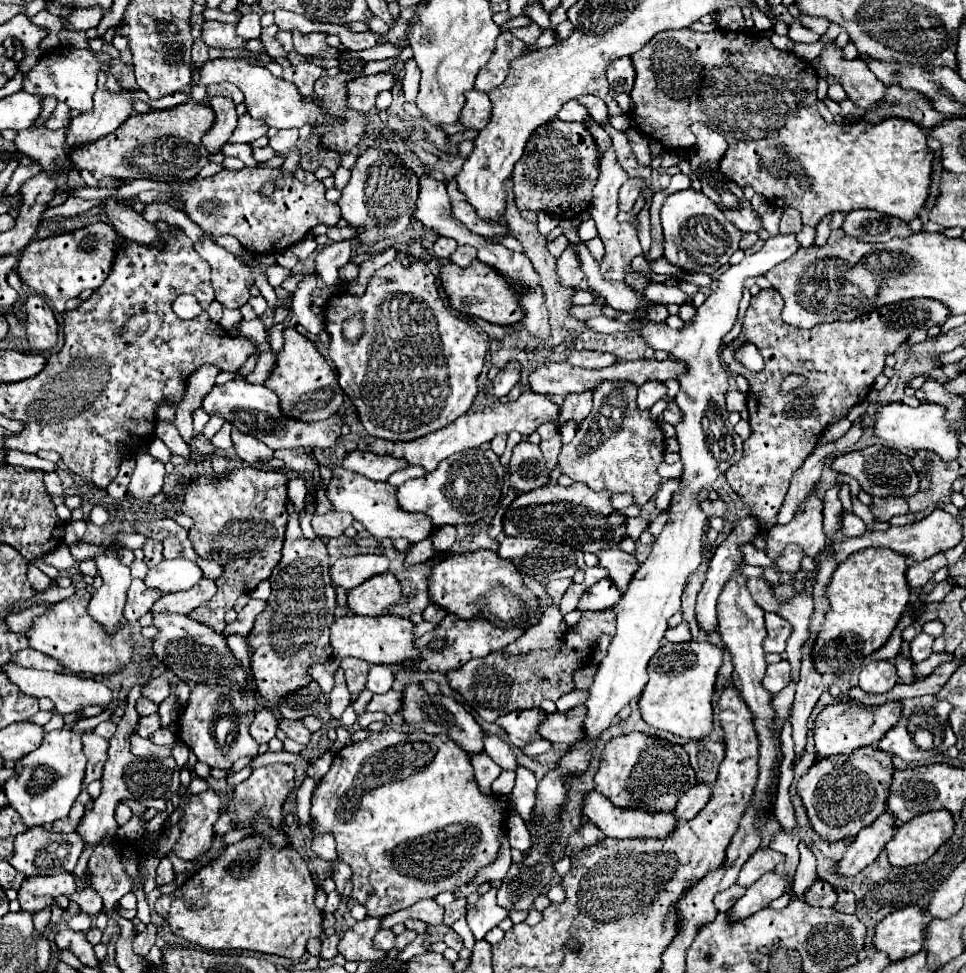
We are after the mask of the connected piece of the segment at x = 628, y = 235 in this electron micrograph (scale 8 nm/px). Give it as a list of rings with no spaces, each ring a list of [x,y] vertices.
[[[608,148],[604,152],[602,160],[600,160],[600,176],[598,176],[598,184],[594,188],[594,198],[592,198],[592,204],[590,204],[592,208],[588,208],[588,212],[592,214],[592,218],[596,222],[598,236],[602,238],[604,248],[606,248],[606,252],[602,256],[602,262],[600,262],[600,268],[602,268],[602,276],[608,278],[608,280],[624,280],[624,272],[630,268],[630,260],[634,256],[642,254],[636,226],[616,220],[616,216],[618,216],[618,190],[626,180],[628,180],[628,174],[618,164],[614,150]]]

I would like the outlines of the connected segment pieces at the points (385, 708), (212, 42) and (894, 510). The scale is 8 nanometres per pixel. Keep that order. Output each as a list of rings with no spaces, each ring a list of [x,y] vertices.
[[[390,690],[388,694],[376,694],[372,702],[368,704],[368,712],[382,710],[386,714],[396,714],[402,710],[402,696],[396,690]]]
[[[204,20],[202,38],[210,48],[234,50],[234,48],[244,48],[246,46],[246,42],[236,34],[234,24],[216,22],[216,20]]]
[[[874,496],[870,510],[878,522],[890,522],[890,518],[906,514],[906,500],[904,498],[892,498],[892,496],[888,496],[888,498]]]

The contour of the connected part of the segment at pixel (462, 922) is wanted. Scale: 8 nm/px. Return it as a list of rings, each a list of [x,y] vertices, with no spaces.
[[[464,915],[461,917],[451,927],[453,931],[463,939],[464,947],[472,952],[475,944],[475,939],[467,926],[466,916]]]

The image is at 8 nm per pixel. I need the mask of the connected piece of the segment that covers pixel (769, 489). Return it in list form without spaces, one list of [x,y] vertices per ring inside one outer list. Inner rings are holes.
[[[760,290],[750,300],[740,336],[722,350],[722,360],[728,368],[744,374],[750,382],[748,414],[752,428],[752,436],[744,440],[742,458],[726,470],[726,480],[748,506],[748,514],[756,518],[762,532],[778,524],[776,516],[792,474],[804,464],[822,432],[846,418],[850,408],[868,396],[876,376],[884,370],[884,358],[908,340],[910,330],[942,326],[950,316],[950,310],[938,300],[914,298],[876,308],[876,312],[862,314],[850,322],[832,322],[802,330],[780,318],[782,306],[784,300],[776,290]],[[744,340],[756,344],[764,356],[766,368],[762,372],[750,372],[734,360],[734,350]],[[790,374],[804,376],[806,382],[792,392],[782,392],[780,386]]]

